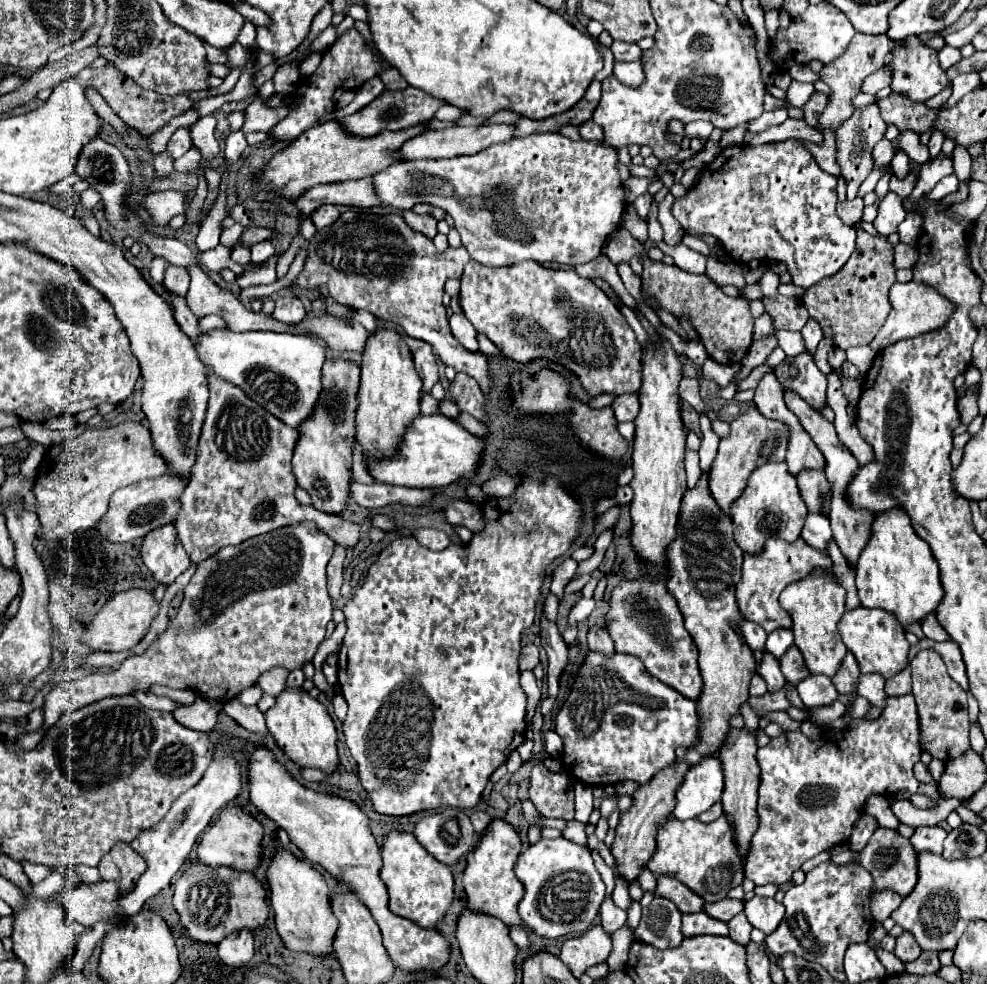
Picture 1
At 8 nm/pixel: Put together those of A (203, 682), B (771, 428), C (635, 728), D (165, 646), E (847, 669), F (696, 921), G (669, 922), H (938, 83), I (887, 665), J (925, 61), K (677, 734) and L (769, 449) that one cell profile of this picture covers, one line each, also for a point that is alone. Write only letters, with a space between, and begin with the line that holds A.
A D
B L
C K
E
F
G
H J
I

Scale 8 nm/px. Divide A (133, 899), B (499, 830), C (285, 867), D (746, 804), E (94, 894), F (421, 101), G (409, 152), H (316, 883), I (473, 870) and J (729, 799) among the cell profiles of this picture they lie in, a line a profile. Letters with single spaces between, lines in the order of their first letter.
A
B I
C H
D J
E
F
G

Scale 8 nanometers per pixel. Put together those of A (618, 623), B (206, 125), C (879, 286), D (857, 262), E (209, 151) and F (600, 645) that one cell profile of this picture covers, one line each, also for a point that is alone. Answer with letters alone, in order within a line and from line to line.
A
B E
C D
F

